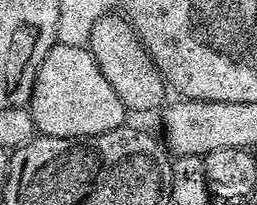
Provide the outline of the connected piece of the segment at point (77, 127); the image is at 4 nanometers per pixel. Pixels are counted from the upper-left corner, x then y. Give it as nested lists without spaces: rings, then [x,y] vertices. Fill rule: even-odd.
[[[57,45],[51,49],[34,83],[28,110],[34,116],[35,128],[52,139],[92,139],[120,129],[128,118],[116,89],[108,85],[100,65],[96,65],[86,47]]]

